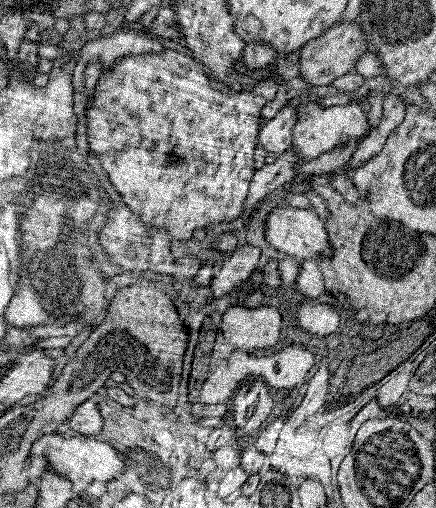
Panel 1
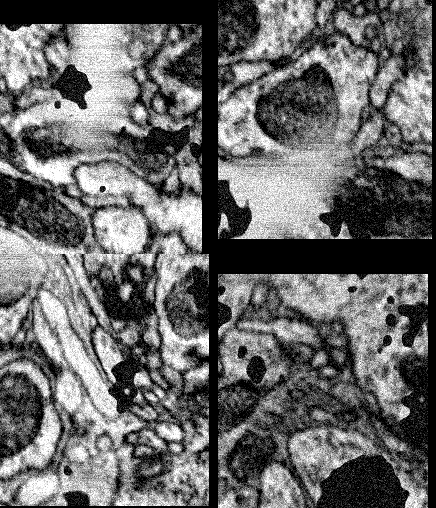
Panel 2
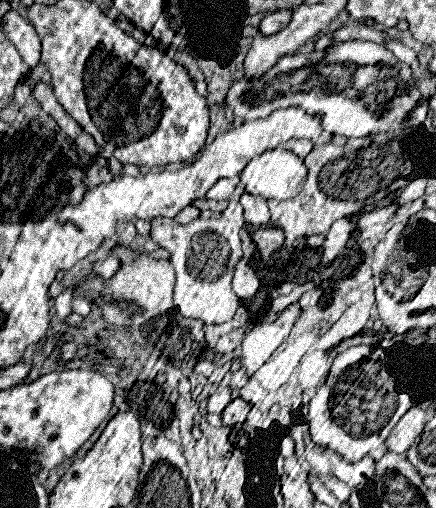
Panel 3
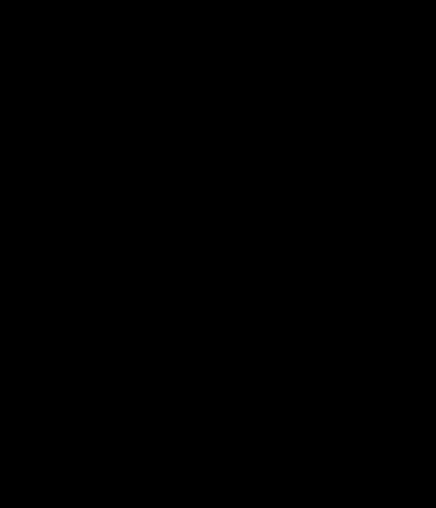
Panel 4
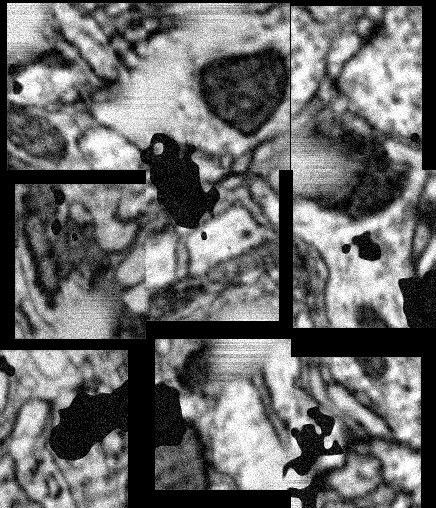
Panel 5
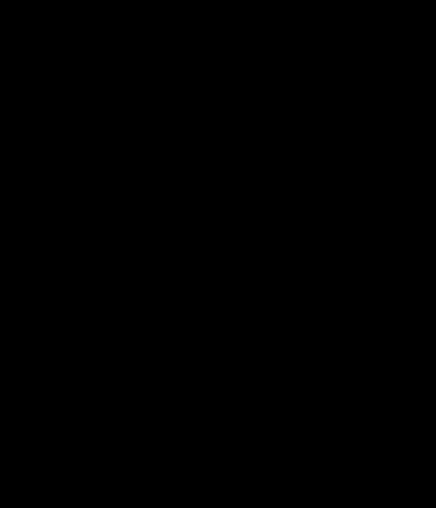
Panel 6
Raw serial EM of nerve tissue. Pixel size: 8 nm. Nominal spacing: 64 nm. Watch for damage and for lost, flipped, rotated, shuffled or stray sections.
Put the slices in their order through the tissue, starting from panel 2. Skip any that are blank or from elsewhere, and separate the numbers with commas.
2, 3, 5, 1

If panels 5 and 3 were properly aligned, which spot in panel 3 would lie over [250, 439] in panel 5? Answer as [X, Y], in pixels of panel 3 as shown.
[98, 465]

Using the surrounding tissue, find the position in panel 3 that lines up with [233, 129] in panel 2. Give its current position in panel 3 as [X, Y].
[189, 126]

